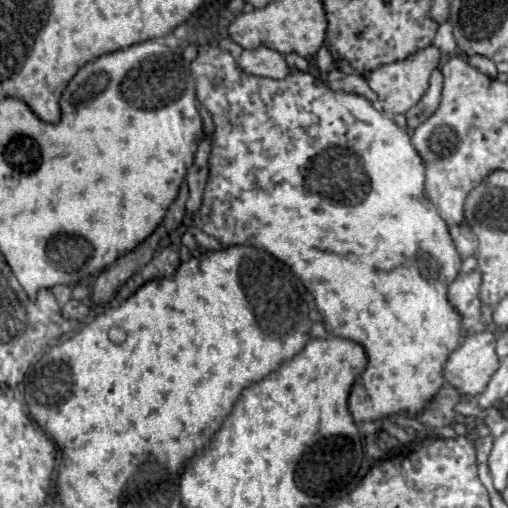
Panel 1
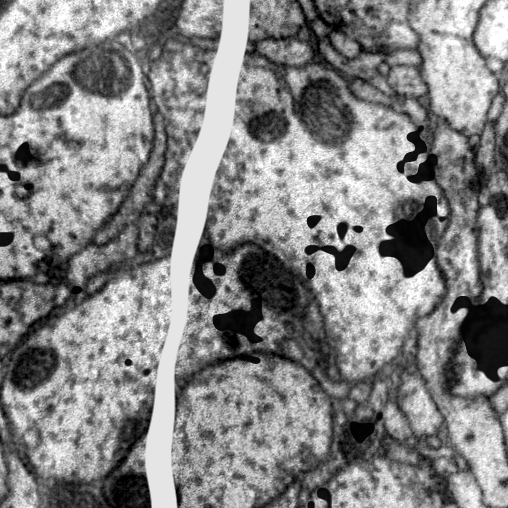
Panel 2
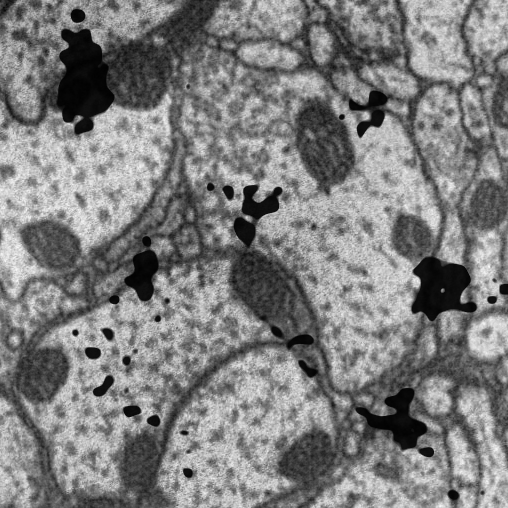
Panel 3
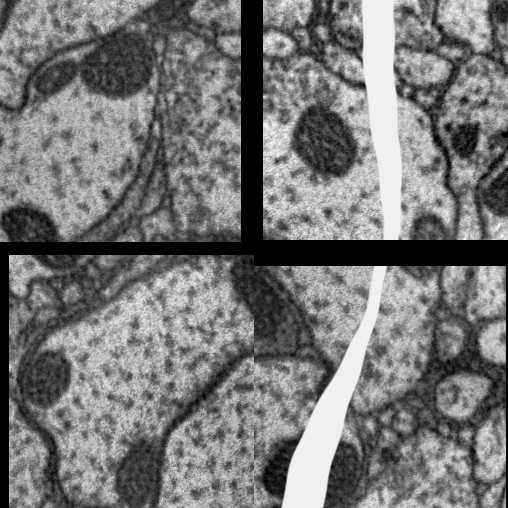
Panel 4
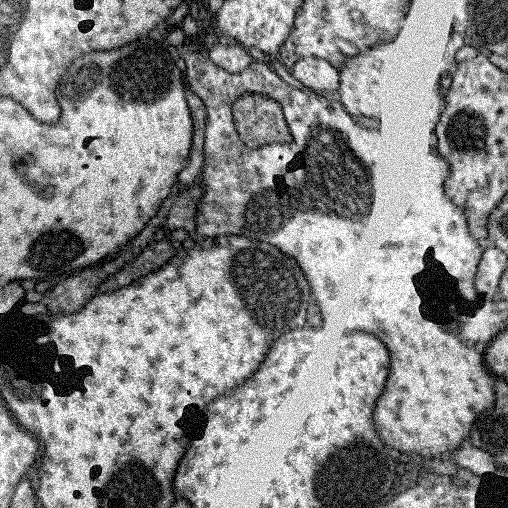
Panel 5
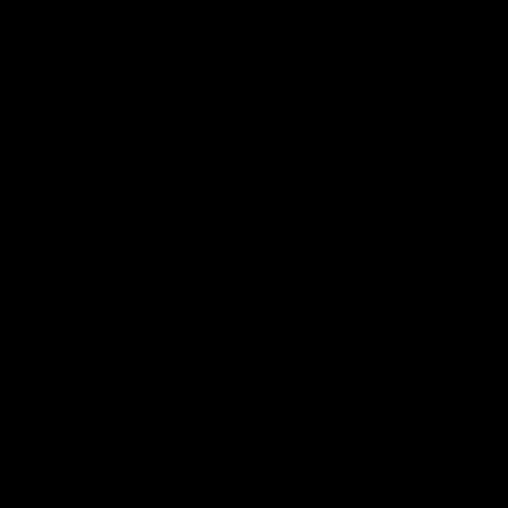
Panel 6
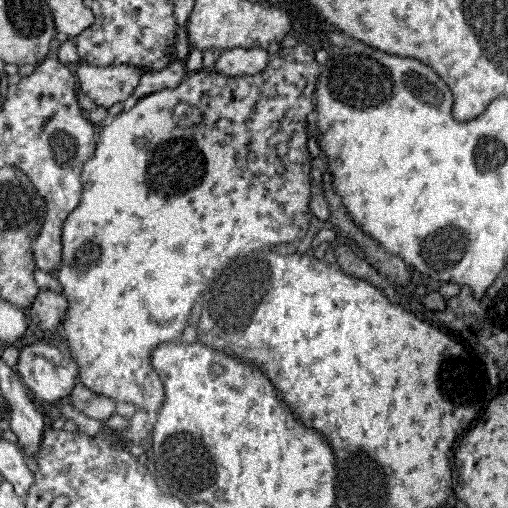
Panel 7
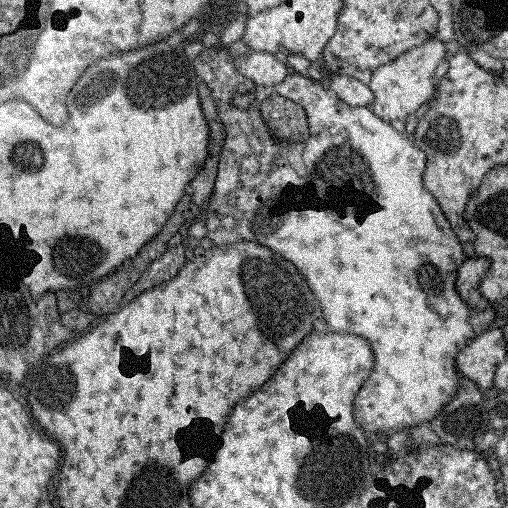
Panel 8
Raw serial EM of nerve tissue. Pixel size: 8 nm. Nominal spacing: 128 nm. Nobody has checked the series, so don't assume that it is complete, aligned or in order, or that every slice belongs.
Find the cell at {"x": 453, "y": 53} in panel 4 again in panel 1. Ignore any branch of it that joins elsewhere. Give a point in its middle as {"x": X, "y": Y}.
{"x": 445, "y": 42}

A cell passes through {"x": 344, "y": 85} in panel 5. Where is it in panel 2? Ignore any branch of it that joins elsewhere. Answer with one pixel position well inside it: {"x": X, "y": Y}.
{"x": 405, "y": 81}

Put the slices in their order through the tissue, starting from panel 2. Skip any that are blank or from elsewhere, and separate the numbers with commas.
2, 3, 4, 7, 1, 8, 5

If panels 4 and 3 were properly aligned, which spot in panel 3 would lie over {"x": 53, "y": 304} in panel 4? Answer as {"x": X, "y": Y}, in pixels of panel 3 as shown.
{"x": 56, "y": 305}

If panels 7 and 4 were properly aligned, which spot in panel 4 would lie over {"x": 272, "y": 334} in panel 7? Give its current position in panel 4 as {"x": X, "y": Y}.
{"x": 235, "y": 334}

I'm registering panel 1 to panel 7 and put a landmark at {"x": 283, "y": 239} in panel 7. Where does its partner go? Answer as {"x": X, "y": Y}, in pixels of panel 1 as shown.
{"x": 224, "y": 239}

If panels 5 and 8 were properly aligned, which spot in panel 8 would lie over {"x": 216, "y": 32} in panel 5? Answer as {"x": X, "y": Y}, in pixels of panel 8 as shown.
{"x": 245, "y": 43}

